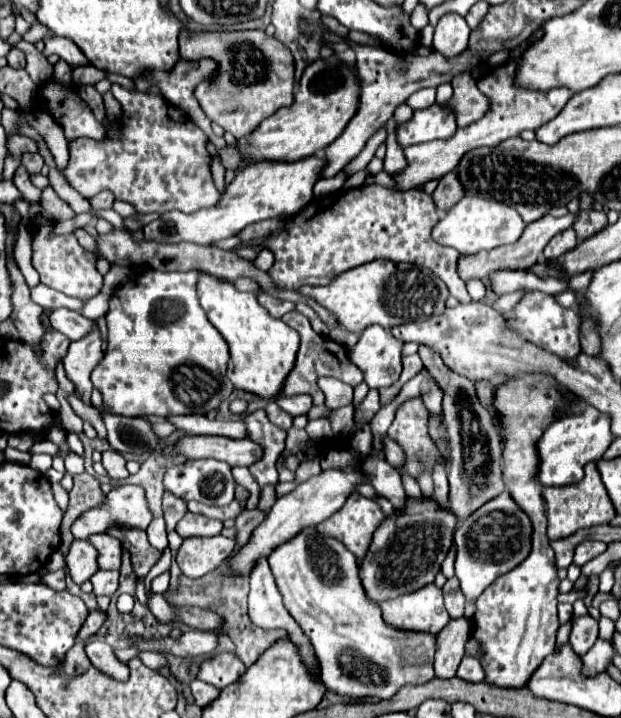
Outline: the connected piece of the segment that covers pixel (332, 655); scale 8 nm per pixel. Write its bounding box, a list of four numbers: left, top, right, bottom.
[267,526,435,700]

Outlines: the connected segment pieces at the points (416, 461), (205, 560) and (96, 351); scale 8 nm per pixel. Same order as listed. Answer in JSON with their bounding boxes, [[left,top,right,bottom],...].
[[389,396,439,478],[177,536,235,578],[63,322,103,404]]

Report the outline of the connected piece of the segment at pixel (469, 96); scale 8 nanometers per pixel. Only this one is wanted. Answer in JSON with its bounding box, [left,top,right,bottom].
[443,74,489,128]

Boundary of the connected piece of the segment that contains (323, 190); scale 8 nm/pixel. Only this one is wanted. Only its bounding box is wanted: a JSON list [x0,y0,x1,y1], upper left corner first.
[315,172,347,196]

